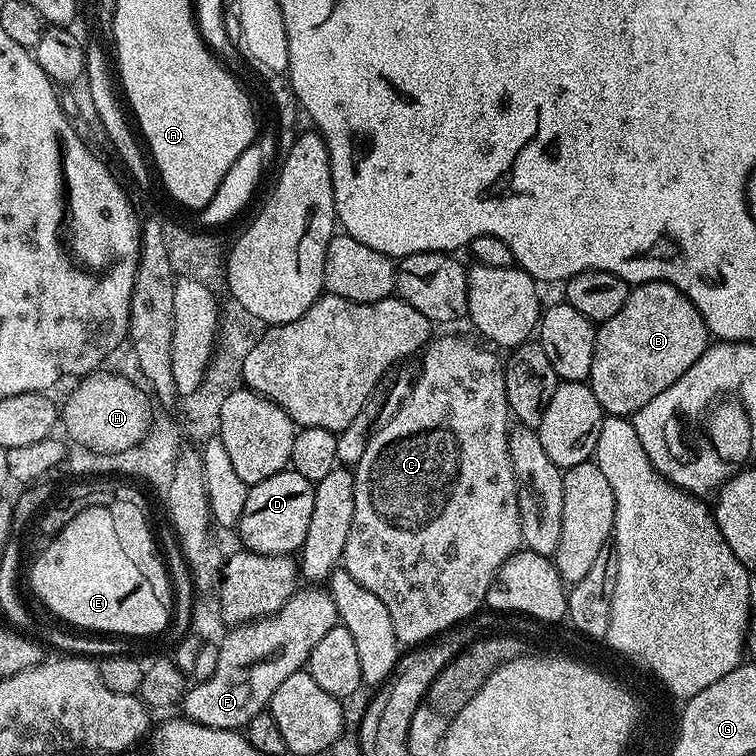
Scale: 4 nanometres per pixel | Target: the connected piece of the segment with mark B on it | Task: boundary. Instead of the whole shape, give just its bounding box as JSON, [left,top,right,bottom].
[587,280,710,418]

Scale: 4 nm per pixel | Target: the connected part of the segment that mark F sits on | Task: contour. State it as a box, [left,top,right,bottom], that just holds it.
[182,586,338,730]

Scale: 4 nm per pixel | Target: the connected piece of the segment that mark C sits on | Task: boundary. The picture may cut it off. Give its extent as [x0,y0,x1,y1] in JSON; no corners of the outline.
[342,335,522,646]

